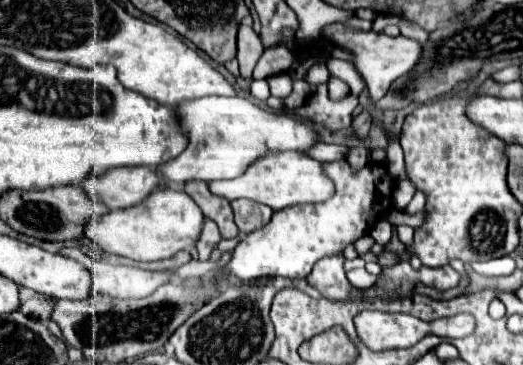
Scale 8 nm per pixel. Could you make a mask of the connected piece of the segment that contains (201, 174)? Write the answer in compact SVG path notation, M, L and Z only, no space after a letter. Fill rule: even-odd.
M205 96L201 100L187 100L175 110L183 132L187 132L187 148L175 160L157 168L157 172L173 184L183 186L187 180L221 180L237 178L251 162L269 150L307 150L317 142L311 122L291 114L279 114L257 106L255 102L239 96Z

